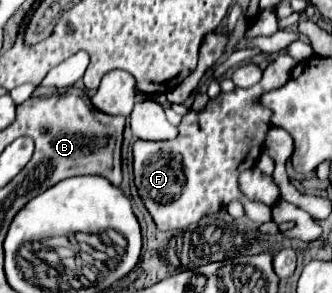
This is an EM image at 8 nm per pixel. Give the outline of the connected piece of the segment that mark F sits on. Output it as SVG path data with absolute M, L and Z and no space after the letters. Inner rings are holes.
M281 53L265 69L263 79L253 87L235 87L229 93L219 93L207 103L203 111L187 109L179 123L179 133L169 141L135 141L133 143L133 173L137 191L157 223L159 231L179 231L199 223L209 213L215 215L231 201L239 199L249 219L257 223L269 223L271 207L261 201L251 201L239 189L239 169L257 163L265 137L271 125L271 111L257 105L261 93L283 85L287 75L295 67L295 61ZM269 85L269 87L267 87Z

